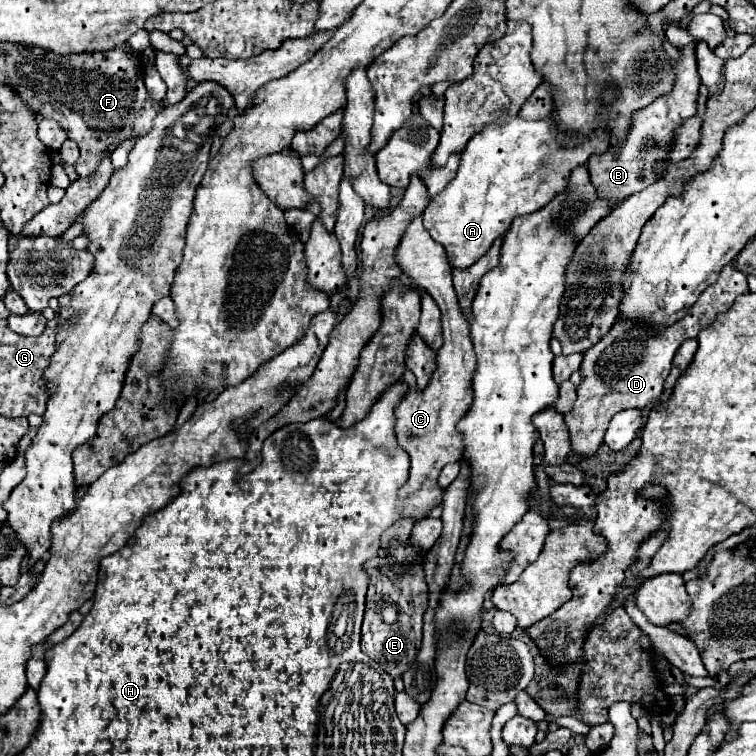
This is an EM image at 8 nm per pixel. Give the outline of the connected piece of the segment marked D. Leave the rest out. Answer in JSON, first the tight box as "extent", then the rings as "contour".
{"extent":[564,263,748,457],"contour":[[[730,263],[722,269],[720,279],[700,295],[700,299],[694,303],[688,315],[678,323],[674,323],[672,327],[668,327],[664,333],[654,331],[644,323],[618,319],[610,329],[610,333],[584,353],[584,361],[580,367],[582,383],[578,385],[578,399],[574,401],[572,411],[564,415],[566,425],[570,429],[572,451],[580,457],[592,457],[602,445],[602,435],[606,433],[610,419],[618,411],[630,407],[644,409],[648,403],[658,399],[664,391],[664,381],[670,373],[676,349],[686,339],[692,339],[702,329],[706,329],[716,319],[718,313],[728,311],[734,299],[744,293],[748,293],[746,275],[738,271],[734,263]]]}

